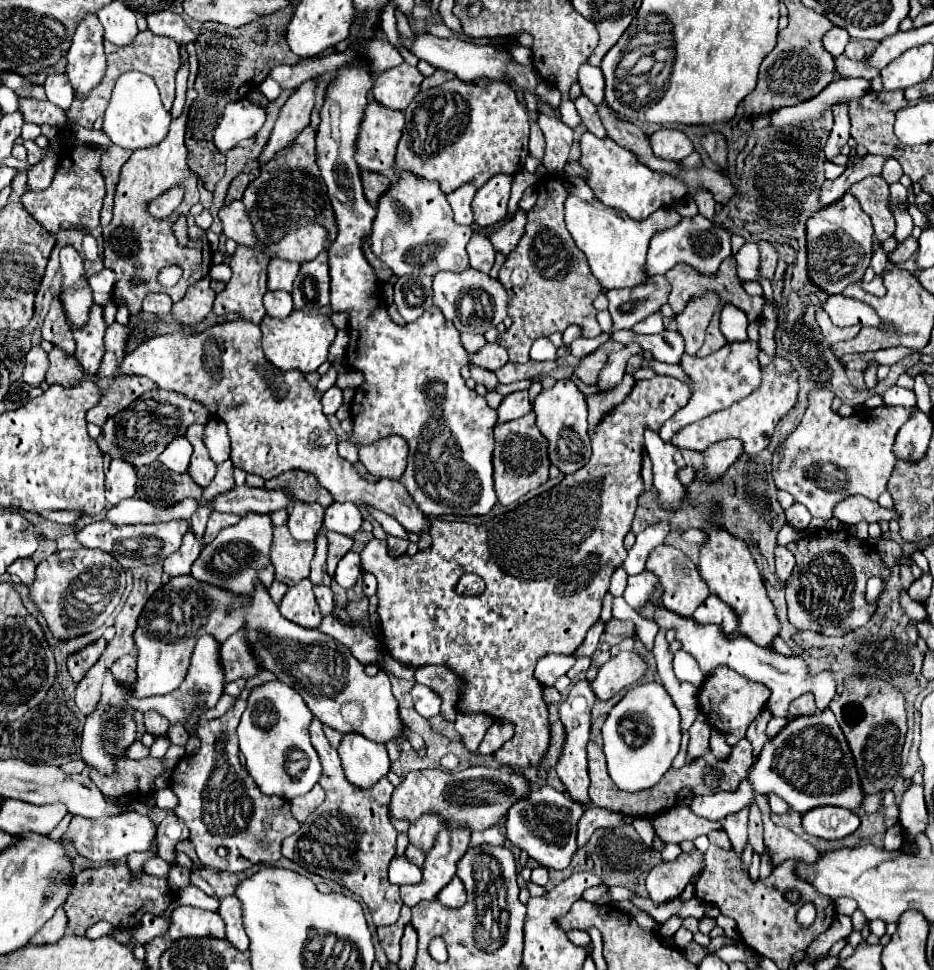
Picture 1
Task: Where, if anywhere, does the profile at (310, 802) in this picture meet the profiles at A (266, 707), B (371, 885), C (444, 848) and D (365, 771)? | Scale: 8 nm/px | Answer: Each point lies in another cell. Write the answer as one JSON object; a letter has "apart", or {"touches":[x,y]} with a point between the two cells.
{"A":{"touches":[305,793]},"B":{"touches":[319,805]},"C":"apart","D":"apart"}

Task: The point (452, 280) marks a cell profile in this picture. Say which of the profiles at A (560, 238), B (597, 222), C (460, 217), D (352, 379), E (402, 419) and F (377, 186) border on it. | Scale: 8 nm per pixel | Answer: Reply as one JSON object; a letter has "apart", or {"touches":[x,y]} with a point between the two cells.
{"A":{"touches":[507,294]},"B":"apart","C":"apart","D":"apart","E":{"touches":[447,318]},"F":"apart"}

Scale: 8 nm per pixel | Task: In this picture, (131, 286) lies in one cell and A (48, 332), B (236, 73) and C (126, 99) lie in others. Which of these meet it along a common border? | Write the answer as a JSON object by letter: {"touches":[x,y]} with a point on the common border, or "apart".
{"A":"apart","B":{"touches":[184,134]},"C":{"touches":[158,142]}}

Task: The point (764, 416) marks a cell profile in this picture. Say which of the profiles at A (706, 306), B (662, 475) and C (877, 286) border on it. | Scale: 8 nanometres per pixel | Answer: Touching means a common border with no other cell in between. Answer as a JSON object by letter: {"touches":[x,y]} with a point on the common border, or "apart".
{"A":"apart","B":{"touches":[675,445]},"C":"apart"}

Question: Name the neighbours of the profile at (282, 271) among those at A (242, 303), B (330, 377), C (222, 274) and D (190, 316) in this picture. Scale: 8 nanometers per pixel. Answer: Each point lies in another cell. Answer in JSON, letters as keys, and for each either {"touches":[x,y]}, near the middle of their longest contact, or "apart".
{"A":{"touches":[267,274]},"B":"apart","C":"apart","D":"apart"}

